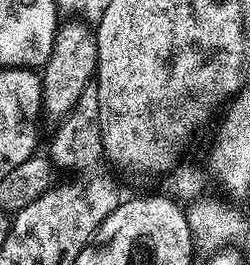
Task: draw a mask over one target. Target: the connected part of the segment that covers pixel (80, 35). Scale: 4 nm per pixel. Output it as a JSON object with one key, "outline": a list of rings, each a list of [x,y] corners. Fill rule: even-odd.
{"outline":[[[64,19],[55,32],[53,54],[41,70],[43,81],[43,111],[49,117],[62,118],[71,112],[81,96],[81,90],[93,83],[97,70],[97,38],[95,28],[86,19]]]}

